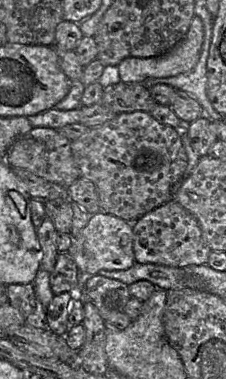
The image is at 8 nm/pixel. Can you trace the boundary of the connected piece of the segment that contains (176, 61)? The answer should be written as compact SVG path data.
M194 16L185 37L167 53L149 58L123 59L117 66L120 80L142 83L147 78L166 78L189 72L199 60L203 39L202 20Z

